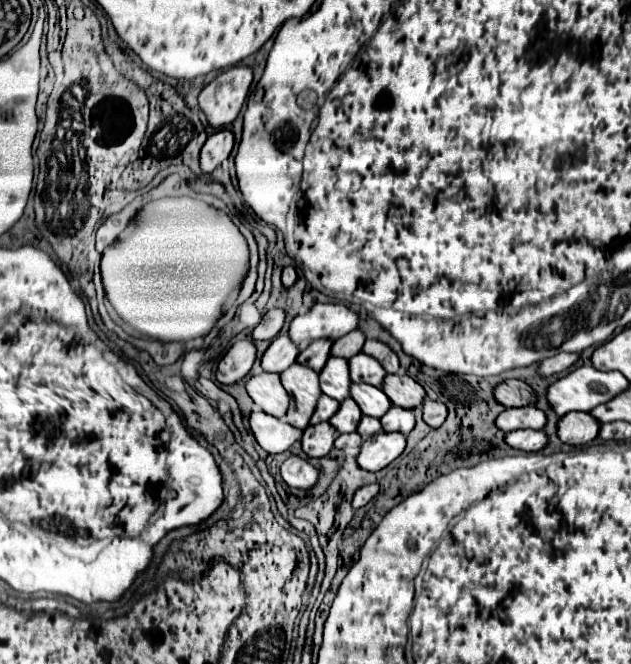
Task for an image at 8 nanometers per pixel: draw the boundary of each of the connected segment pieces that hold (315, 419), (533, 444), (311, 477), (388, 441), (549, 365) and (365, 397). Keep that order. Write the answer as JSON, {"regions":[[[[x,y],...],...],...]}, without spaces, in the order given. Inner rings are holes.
{"regions":[[[[322,395],[322,397],[318,399],[316,411],[314,411],[310,423],[316,425],[316,423],[322,423],[322,421],[328,421],[328,419],[338,411],[338,407],[340,407],[340,403],[338,403],[336,399],[328,399],[328,395]]],[[[522,429],[522,431],[512,431],[506,435],[506,443],[512,445],[514,449],[536,453],[542,451],[548,445],[548,435],[544,431],[534,431],[534,429]]],[[[298,455],[288,457],[282,463],[280,471],[282,471],[282,479],[286,481],[286,485],[292,489],[300,489],[300,491],[314,489],[322,475],[322,471],[318,467],[310,465],[306,459],[302,459]]],[[[384,433],[372,435],[364,441],[358,455],[358,465],[366,471],[380,471],[392,463],[406,447],[406,437],[402,433]]],[[[558,353],[558,355],[554,355],[554,357],[544,359],[538,373],[544,375],[544,377],[554,375],[554,373],[562,373],[562,371],[570,369],[578,359],[580,359],[580,353]]],[[[352,383],[350,395],[356,399],[362,413],[370,415],[370,417],[380,419],[392,407],[392,401],[386,397],[386,393],[382,389],[378,389],[378,387],[374,387],[374,385]]]]}

